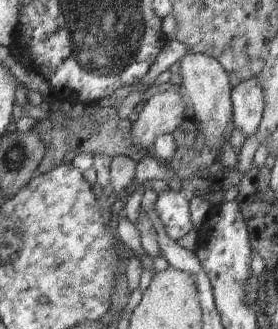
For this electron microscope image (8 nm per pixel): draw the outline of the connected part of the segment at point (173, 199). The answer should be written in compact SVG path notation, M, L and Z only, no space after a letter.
M182 190L159 192L154 209L165 228L165 233L168 233L171 239L176 241L193 229L190 201Z

